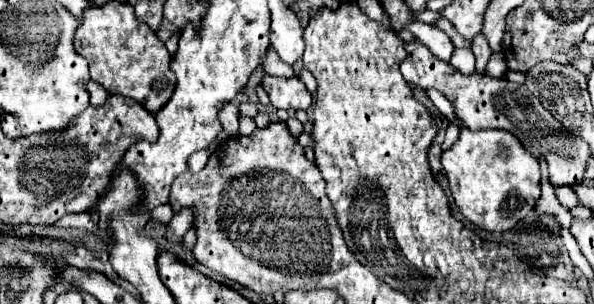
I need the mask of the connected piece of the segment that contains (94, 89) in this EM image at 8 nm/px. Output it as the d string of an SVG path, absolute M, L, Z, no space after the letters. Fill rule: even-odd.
M89 81L87 83L87 91L91 95L91 107L101 107L101 105L107 103L107 97L111 97L111 93L107 93L107 89L103 89L95 81Z

